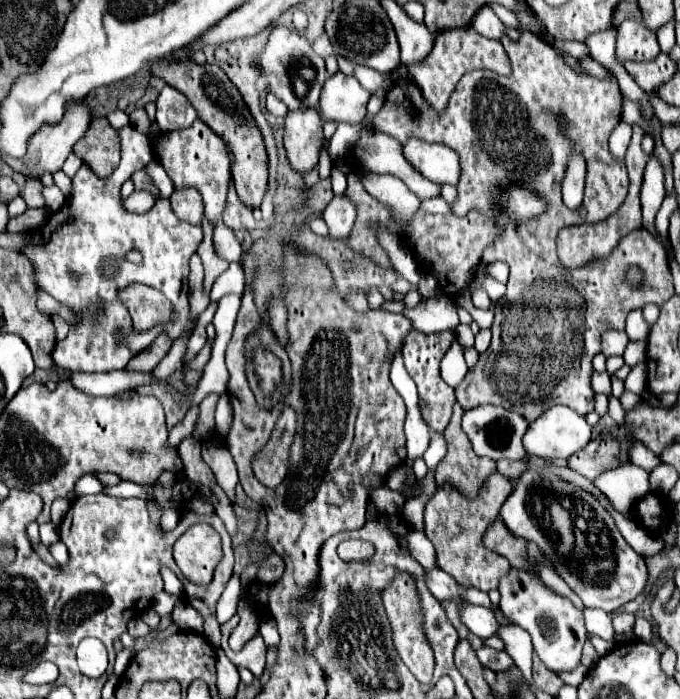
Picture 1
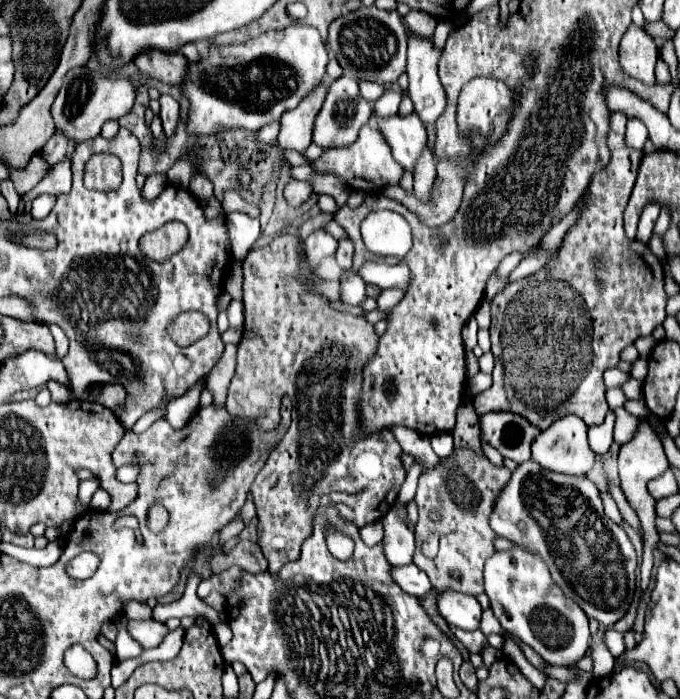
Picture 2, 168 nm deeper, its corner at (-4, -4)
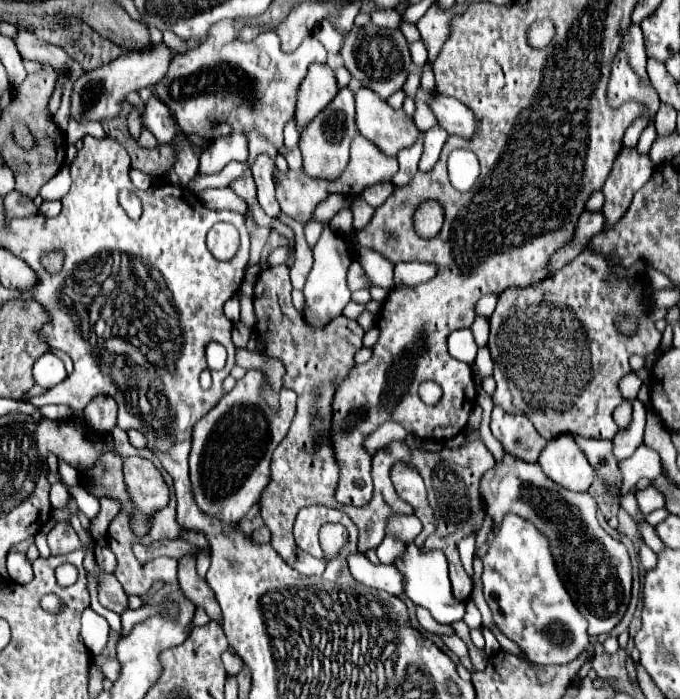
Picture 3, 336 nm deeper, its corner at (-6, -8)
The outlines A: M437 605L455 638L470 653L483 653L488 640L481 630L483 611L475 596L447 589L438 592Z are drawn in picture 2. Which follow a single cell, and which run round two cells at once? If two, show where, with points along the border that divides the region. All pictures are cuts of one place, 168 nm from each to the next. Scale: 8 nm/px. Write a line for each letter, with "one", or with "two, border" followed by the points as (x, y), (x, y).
A: two, border (449, 625), (453, 624), (463, 629), (480, 629)

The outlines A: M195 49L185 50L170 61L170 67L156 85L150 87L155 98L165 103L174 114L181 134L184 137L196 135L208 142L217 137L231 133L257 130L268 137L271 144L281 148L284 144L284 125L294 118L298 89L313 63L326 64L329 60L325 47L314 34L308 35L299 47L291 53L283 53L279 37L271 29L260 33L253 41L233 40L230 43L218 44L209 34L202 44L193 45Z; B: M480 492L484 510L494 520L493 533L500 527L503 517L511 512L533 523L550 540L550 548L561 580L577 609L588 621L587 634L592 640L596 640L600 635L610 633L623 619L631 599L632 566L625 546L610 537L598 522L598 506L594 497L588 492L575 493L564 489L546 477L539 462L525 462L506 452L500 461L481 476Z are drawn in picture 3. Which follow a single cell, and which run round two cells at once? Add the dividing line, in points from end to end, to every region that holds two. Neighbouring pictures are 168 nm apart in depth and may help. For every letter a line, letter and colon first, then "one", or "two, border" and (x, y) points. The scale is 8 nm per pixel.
A: one
B: one

